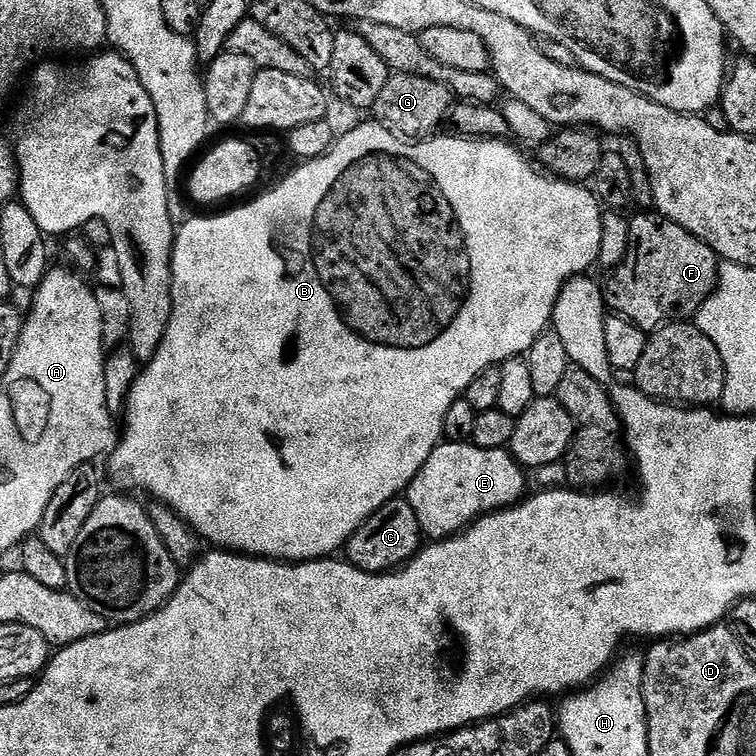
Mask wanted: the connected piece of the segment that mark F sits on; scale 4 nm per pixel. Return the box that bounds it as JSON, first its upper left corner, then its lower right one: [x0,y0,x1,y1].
[606,210,722,334]

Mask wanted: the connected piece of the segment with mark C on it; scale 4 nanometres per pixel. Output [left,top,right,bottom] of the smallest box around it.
[346,498,425,572]

